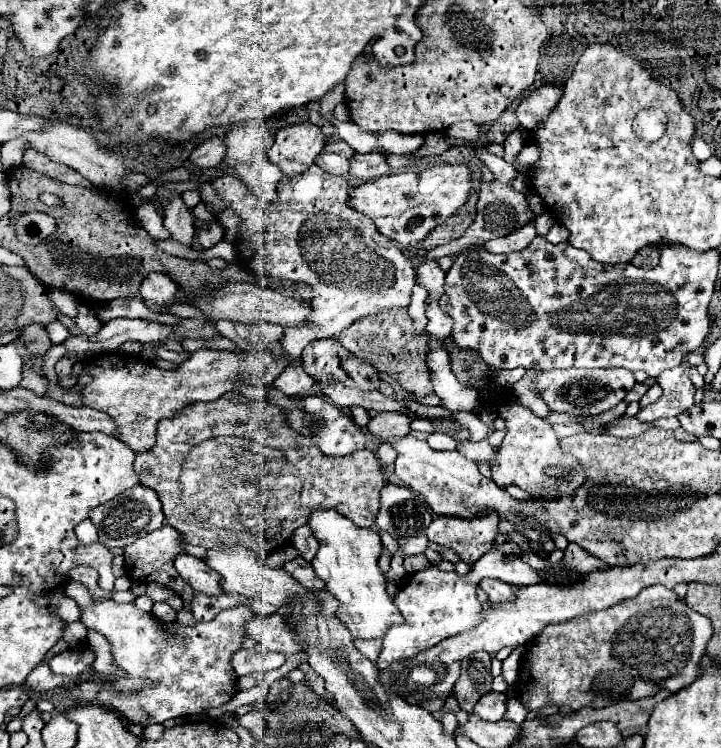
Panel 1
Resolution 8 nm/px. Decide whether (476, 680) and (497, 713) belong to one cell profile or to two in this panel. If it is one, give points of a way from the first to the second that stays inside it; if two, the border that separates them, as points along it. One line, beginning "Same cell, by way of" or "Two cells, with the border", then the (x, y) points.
Two cells, with the border (473, 712), (475, 703), (492, 690)

